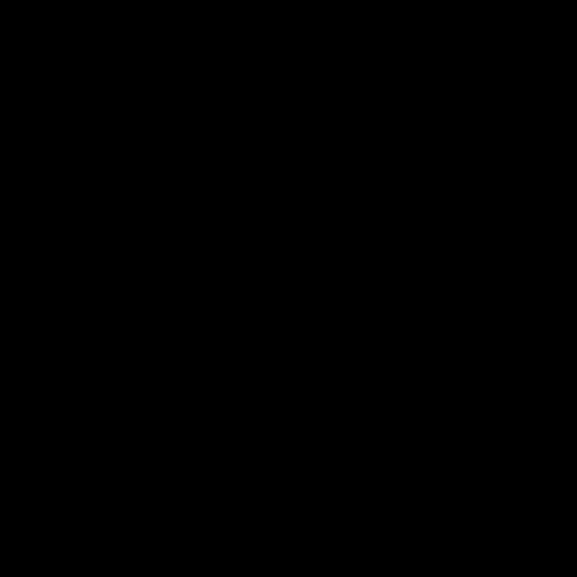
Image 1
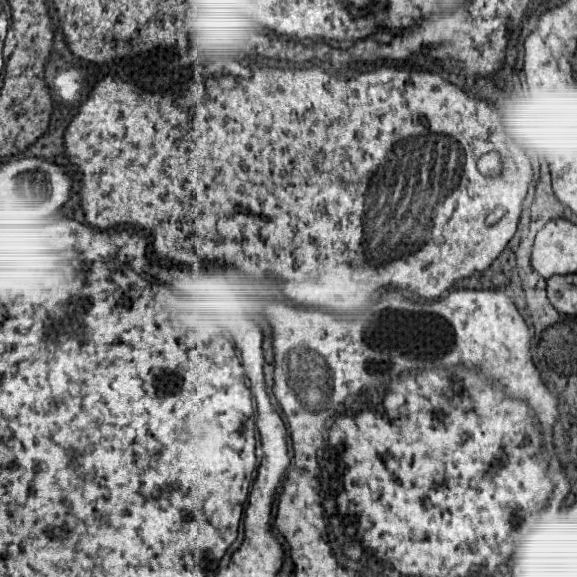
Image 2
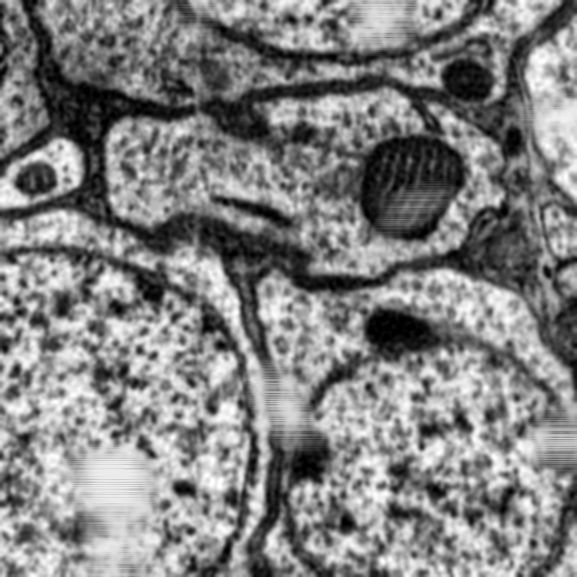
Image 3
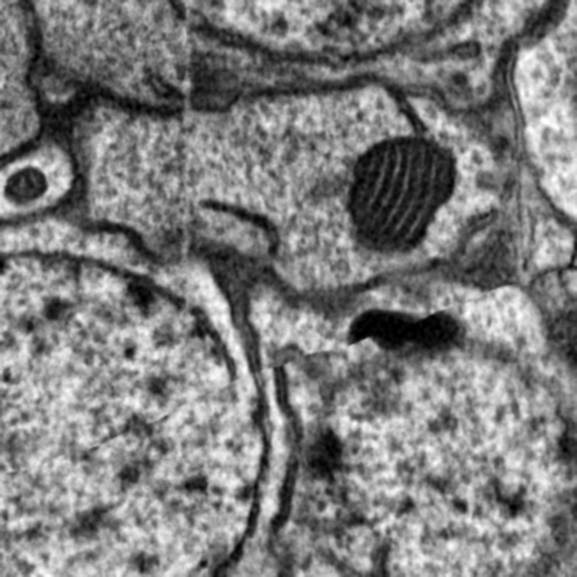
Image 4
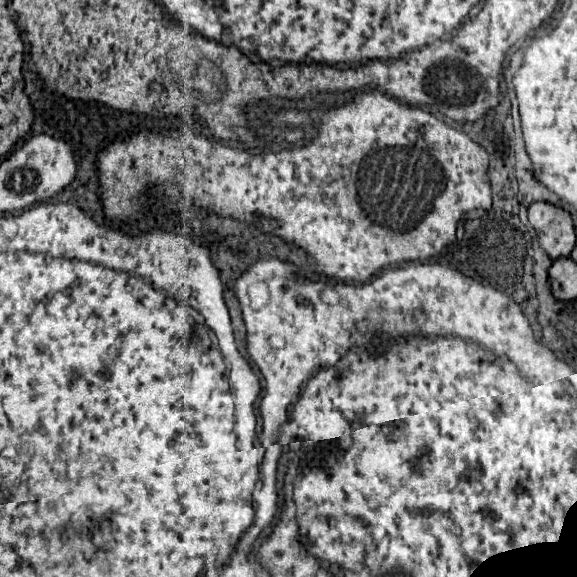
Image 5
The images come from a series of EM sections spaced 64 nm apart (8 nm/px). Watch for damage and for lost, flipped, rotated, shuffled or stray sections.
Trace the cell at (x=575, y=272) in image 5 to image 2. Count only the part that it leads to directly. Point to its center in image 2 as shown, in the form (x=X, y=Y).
(x=569, y=295)

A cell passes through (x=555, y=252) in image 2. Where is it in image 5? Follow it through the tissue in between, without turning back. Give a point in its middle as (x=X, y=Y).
(x=553, y=227)

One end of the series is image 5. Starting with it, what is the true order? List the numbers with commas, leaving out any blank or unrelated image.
5, 3, 4, 2

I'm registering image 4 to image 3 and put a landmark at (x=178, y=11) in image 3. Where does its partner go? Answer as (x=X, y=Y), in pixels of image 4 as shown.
(x=167, y=15)

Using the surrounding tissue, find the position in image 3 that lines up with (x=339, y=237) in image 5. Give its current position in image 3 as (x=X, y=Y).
(x=352, y=234)

